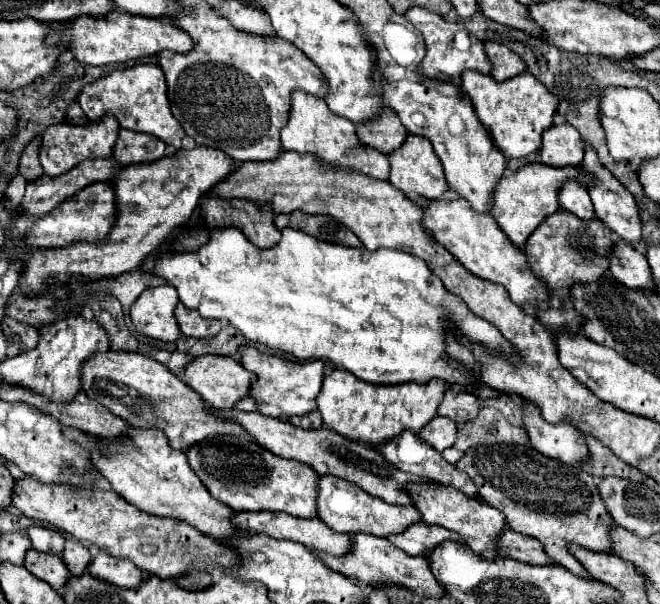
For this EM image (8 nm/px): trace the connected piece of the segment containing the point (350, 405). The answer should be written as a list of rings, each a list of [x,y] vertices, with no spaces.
[[[334,370],[324,378],[322,390],[318,394],[318,410],[330,430],[354,442],[380,446],[400,436],[404,430],[418,434],[436,416],[436,408],[442,402],[444,390],[446,382],[440,380],[428,380],[424,384],[408,382],[396,386],[368,386],[368,382],[348,374],[348,370]]]

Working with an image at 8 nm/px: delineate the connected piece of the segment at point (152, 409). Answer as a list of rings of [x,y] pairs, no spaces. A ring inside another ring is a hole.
[[[108,350],[104,354],[96,354],[96,358],[90,358],[82,368],[82,386],[88,398],[110,408],[132,428],[162,430],[168,436],[170,446],[176,450],[184,452],[206,438],[222,434],[256,442],[248,432],[242,430],[240,424],[212,414],[212,408],[200,398],[200,394],[196,394],[190,386],[186,386],[178,376],[174,376],[166,366],[162,366],[154,358],[136,352]]]

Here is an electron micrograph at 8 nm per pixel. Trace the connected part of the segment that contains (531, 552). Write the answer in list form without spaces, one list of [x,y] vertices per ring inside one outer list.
[[[508,530],[508,534],[504,534],[504,538],[500,540],[500,550],[504,550],[506,556],[516,558],[518,562],[538,564],[538,566],[554,564],[552,558],[544,552],[544,546],[536,538],[514,530]]]

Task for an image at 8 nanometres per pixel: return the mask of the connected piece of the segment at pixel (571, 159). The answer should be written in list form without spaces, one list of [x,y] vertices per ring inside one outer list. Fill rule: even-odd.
[[[552,126],[542,134],[540,158],[554,168],[578,166],[584,158],[584,140],[574,126]]]

